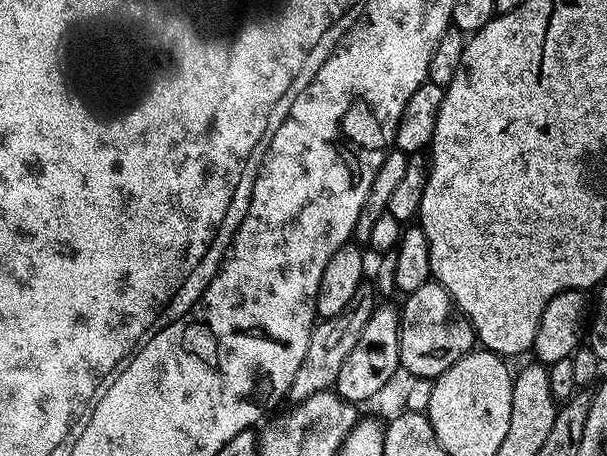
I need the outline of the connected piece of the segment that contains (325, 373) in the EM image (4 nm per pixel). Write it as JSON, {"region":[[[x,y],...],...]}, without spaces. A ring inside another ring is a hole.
{"region":[[[364,284],[359,286],[347,307],[337,316],[324,318],[322,322],[316,323],[311,332],[310,344],[306,348],[305,360],[297,370],[293,384],[288,390],[288,399],[295,404],[309,399],[311,396],[325,390],[331,390],[337,380],[337,375],[341,372],[341,365],[349,352],[356,347],[357,340],[360,339],[361,329],[365,324],[369,324],[369,316],[376,310],[377,290],[374,285]]]}

